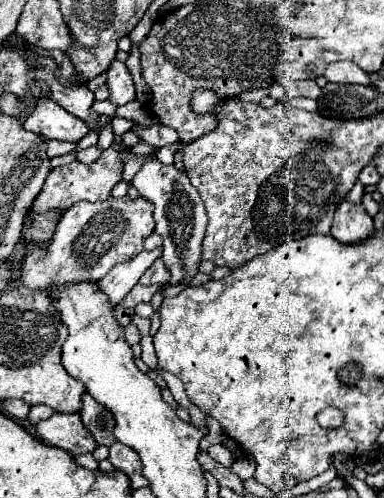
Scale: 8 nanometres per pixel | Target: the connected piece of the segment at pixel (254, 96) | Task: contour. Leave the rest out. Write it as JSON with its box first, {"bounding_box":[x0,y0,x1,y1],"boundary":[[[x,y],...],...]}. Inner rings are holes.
{"bounding_box":[235,89,268,102],"boundary":[[[253,89],[252,91],[245,91],[242,94],[235,97],[235,99],[239,99],[242,101],[250,101],[250,102],[260,102],[264,97],[268,95],[267,89]]]}

